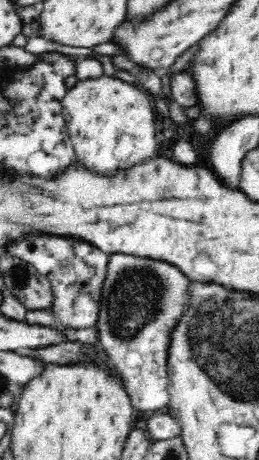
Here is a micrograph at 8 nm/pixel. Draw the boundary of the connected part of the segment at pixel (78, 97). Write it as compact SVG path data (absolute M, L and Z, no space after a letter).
M104 73L98 78L76 82L75 86L66 89L61 103L75 158L88 168L112 172L159 154L152 104L148 96L134 84Z

